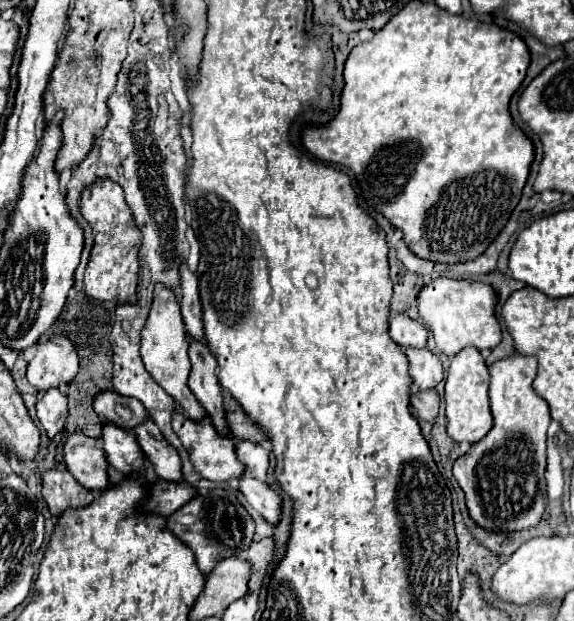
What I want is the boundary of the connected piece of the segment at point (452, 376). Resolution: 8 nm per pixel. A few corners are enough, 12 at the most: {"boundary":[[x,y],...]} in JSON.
{"boundary":[[472,346],[448,368],[446,418],[456,442],[492,428],[488,366]]}

